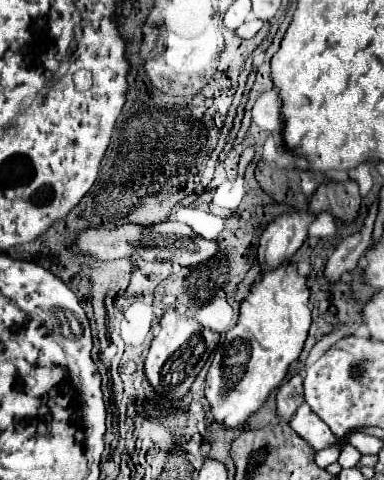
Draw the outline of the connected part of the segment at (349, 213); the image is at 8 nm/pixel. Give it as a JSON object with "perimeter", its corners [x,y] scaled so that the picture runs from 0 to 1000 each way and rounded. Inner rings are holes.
{"perimeter":[[[852,373],[815,402],[805,419],[805,440],[820,448],[857,440],[893,460],[919,460],[919,452],[935,440],[935,427],[940,427],[940,406],[919,373],[898,377]]]}

